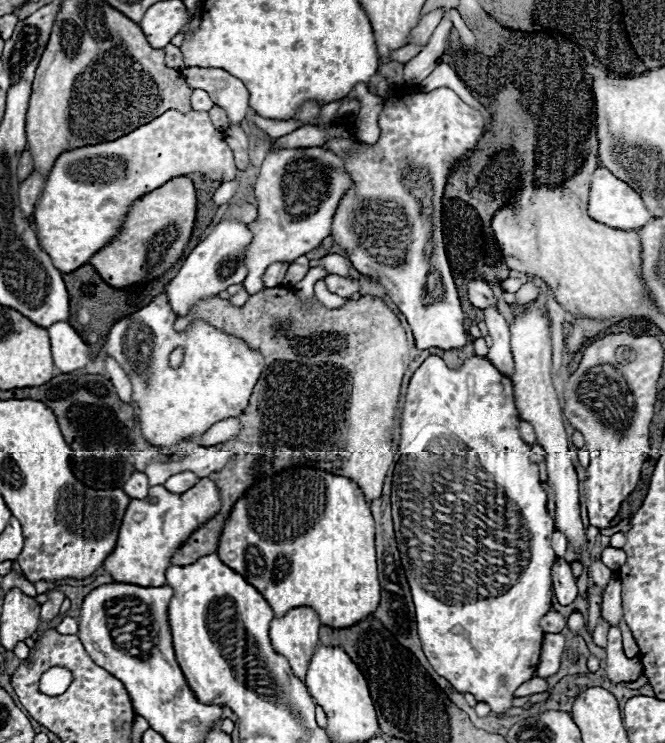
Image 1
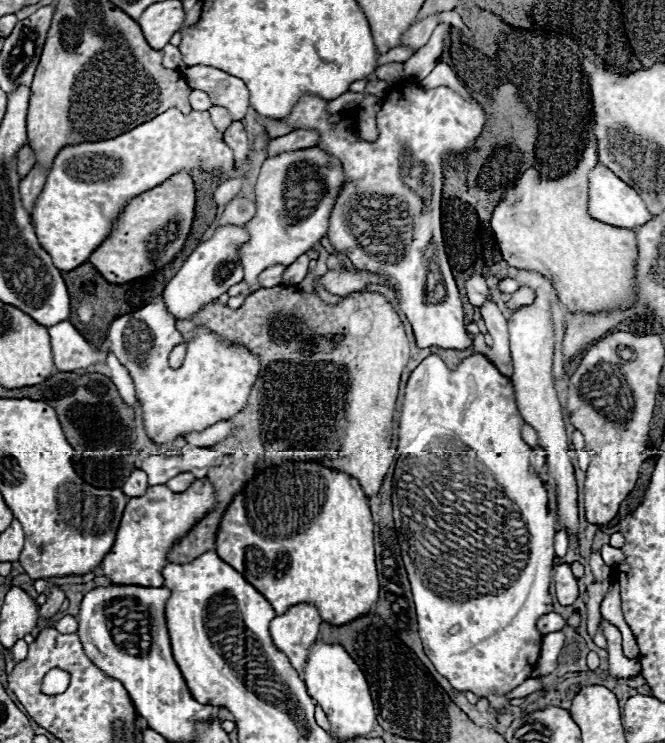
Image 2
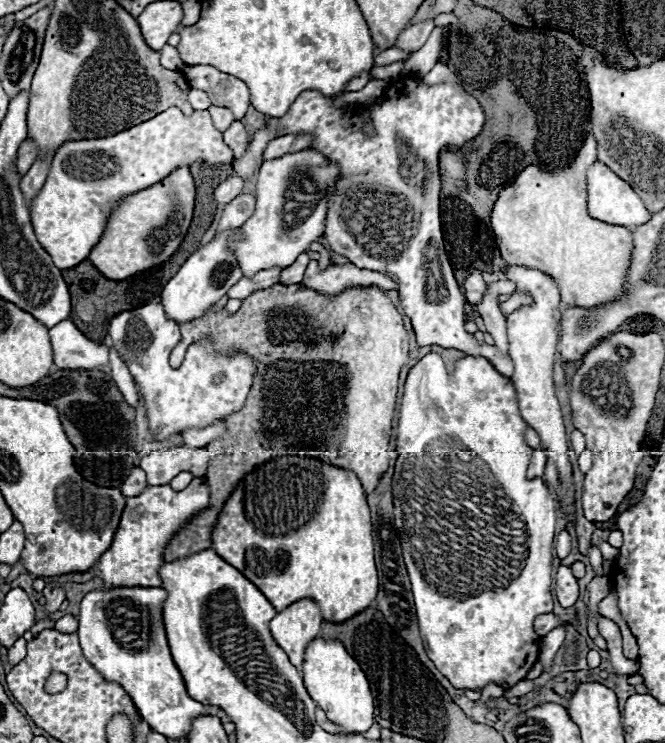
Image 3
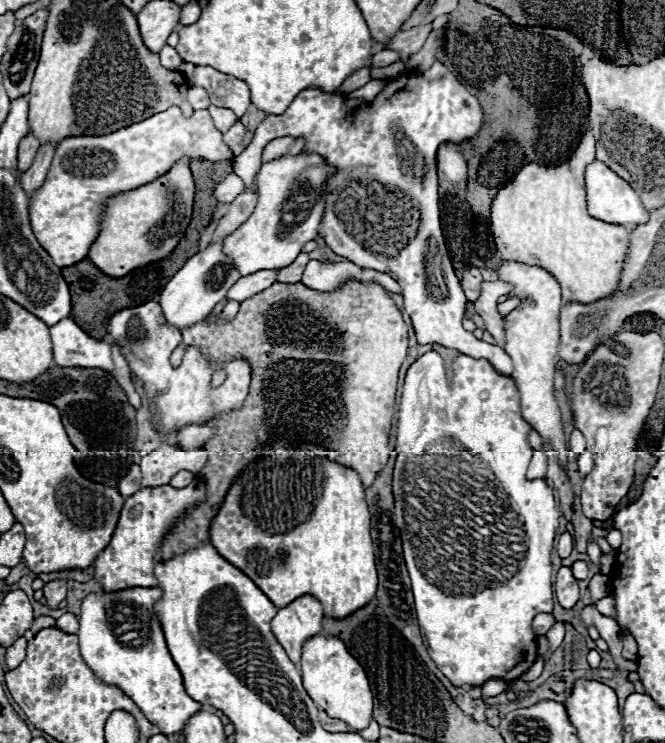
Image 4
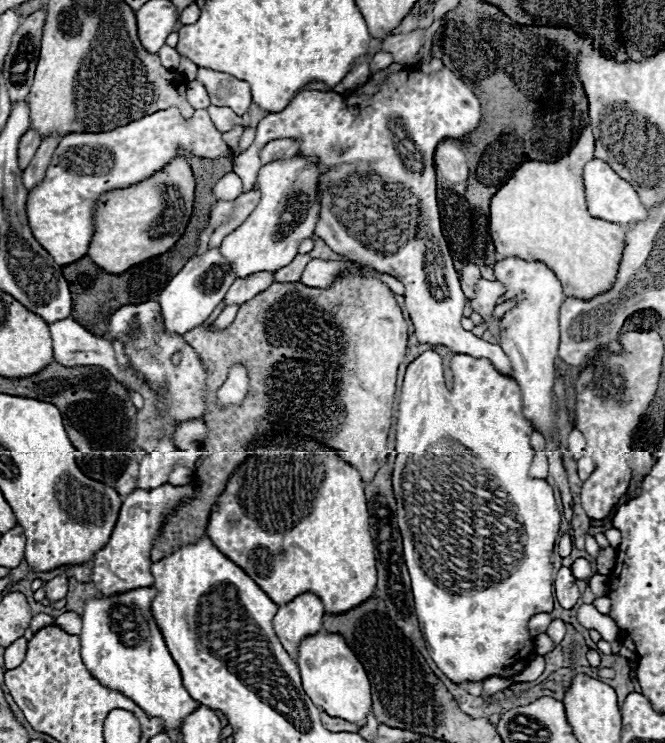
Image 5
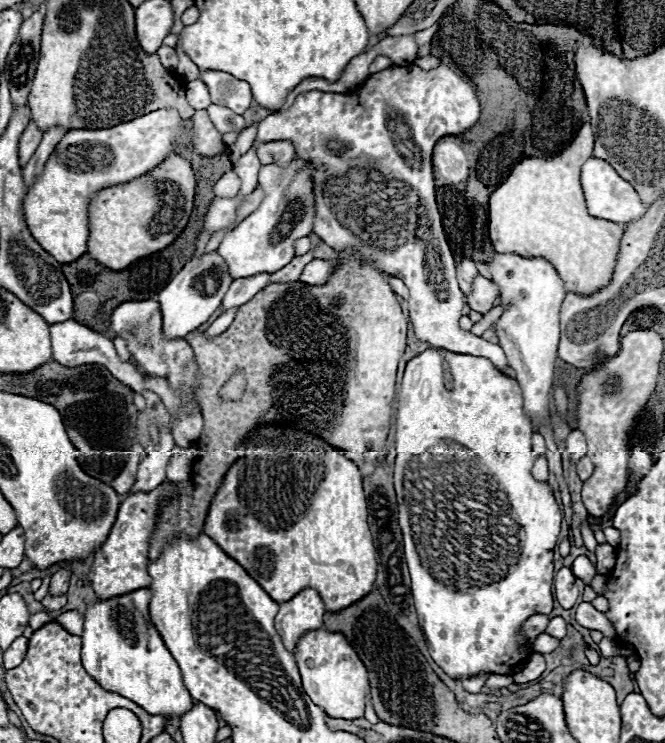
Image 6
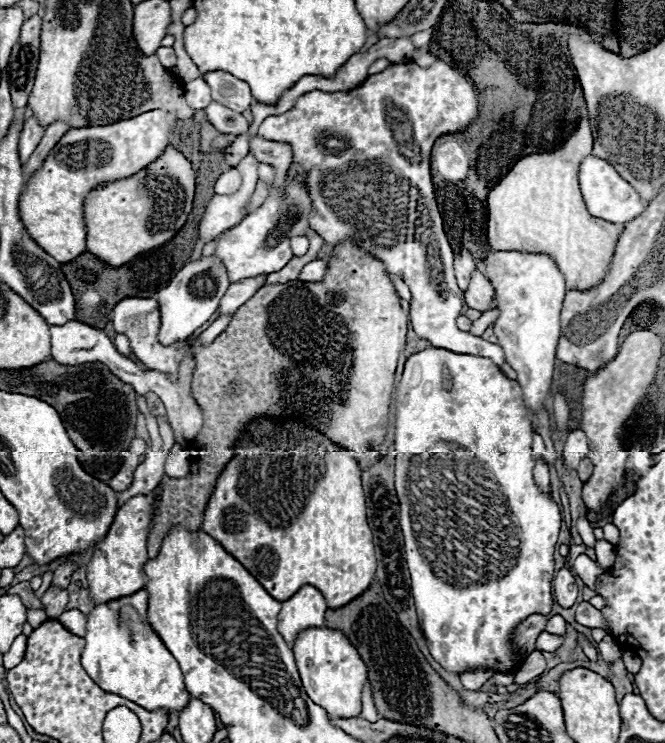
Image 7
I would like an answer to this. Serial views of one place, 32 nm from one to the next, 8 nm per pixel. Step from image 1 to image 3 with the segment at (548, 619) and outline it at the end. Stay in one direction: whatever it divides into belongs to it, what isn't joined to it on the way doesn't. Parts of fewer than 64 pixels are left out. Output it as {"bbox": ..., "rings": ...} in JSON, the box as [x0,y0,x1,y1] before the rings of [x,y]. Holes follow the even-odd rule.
{"bbox":[534,614,560,634],"rings":[[[540,614],[536,620],[534,620],[534,630],[538,634],[548,634],[548,630],[556,628],[560,624],[560,620],[554,616],[554,614]]]}

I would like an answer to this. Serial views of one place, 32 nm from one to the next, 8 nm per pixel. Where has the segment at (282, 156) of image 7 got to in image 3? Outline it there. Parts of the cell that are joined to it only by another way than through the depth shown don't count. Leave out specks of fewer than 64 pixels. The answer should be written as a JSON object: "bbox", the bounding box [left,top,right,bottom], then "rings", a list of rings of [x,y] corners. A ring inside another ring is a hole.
{"bbox":[264,134,310,160],"rings":[[[288,134],[288,136],[274,138],[264,150],[264,160],[272,160],[272,158],[278,158],[284,154],[294,154],[294,152],[306,150],[308,144],[310,144],[310,136],[306,136],[306,134],[296,134],[296,136]]]}

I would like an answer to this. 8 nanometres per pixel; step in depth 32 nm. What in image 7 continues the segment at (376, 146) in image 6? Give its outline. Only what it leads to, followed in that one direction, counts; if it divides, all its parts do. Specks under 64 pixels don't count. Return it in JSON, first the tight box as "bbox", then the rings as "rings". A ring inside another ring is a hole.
{"bbox":[258,60,504,366],"rings":[[[436,60],[430,68],[422,68],[416,62],[402,62],[402,64],[390,64],[380,74],[368,76],[360,86],[344,90],[344,92],[322,92],[322,90],[308,92],[308,94],[300,96],[298,102],[294,104],[294,108],[290,108],[288,112],[278,114],[278,116],[268,116],[260,124],[258,134],[262,138],[274,140],[274,142],[290,144],[290,148],[292,148],[292,166],[288,170],[288,178],[296,178],[298,174],[304,174],[304,186],[308,188],[308,194],[312,198],[312,210],[310,210],[310,218],[308,218],[310,228],[316,230],[320,236],[324,236],[324,240],[328,244],[332,244],[332,246],[336,246],[338,242],[342,242],[346,238],[352,238],[360,248],[364,248],[366,252],[370,252],[372,256],[382,260],[390,274],[398,274],[410,286],[410,292],[412,292],[410,318],[416,322],[416,334],[420,338],[428,340],[436,348],[446,348],[446,350],[452,350],[452,352],[458,352],[458,354],[472,354],[472,356],[492,358],[494,364],[502,366],[504,364],[504,352],[502,352],[502,348],[498,344],[486,342],[480,336],[472,336],[470,332],[462,332],[456,326],[456,318],[462,314],[462,306],[464,306],[464,294],[456,286],[454,268],[452,268],[452,246],[450,246],[450,242],[446,238],[446,232],[444,232],[444,226],[442,226],[442,216],[440,216],[440,210],[438,210],[438,204],[436,204],[432,176],[430,176],[430,150],[432,150],[434,140],[438,136],[442,136],[442,134],[462,132],[464,128],[470,126],[470,122],[476,118],[476,114],[478,114],[478,100],[476,100],[474,88],[472,88],[472,84],[466,80],[466,76],[458,68],[452,68],[450,64],[446,64],[442,60]],[[436,268],[438,268],[438,282],[436,282],[436,278],[432,274],[432,270],[436,270]]]}

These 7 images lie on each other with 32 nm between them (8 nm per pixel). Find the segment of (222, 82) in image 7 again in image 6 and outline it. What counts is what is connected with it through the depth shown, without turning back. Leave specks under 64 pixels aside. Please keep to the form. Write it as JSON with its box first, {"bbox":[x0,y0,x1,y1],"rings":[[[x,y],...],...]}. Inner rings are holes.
{"bbox":[200,70,252,114],"rings":[[[218,70],[200,72],[200,80],[204,80],[206,86],[210,88],[210,96],[214,104],[226,106],[236,114],[244,114],[250,108],[252,94],[250,94],[248,82]]]}

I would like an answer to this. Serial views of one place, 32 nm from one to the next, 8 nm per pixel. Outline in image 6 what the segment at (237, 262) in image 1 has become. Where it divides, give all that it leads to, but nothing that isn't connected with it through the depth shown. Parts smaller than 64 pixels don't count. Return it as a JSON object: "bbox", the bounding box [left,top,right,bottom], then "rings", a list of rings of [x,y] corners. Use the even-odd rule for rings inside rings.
{"bbox":[158,252,232,338],"rings":[[[216,252],[186,262],[184,268],[172,278],[172,282],[168,282],[168,286],[158,292],[158,302],[162,310],[162,338],[186,338],[186,334],[200,328],[220,306],[230,284],[232,278],[228,274],[228,266],[224,266],[224,260]]]}

